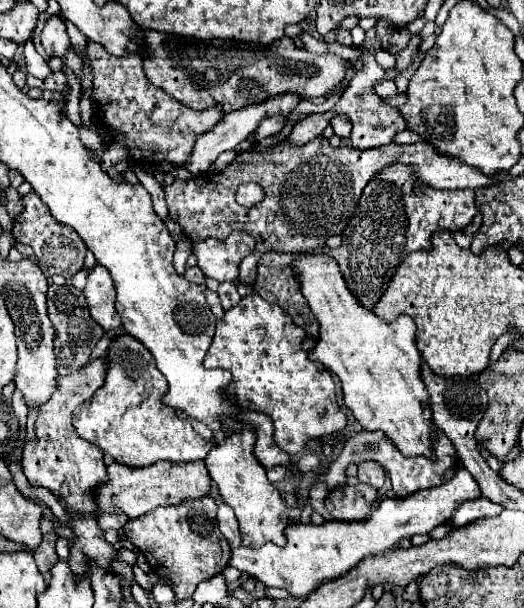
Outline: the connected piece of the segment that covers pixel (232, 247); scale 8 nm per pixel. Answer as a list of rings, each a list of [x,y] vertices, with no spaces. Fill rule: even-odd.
[[[232,232],[226,240],[194,242],[198,266],[208,278],[218,282],[238,282],[240,260],[254,251],[256,241],[246,232]]]

